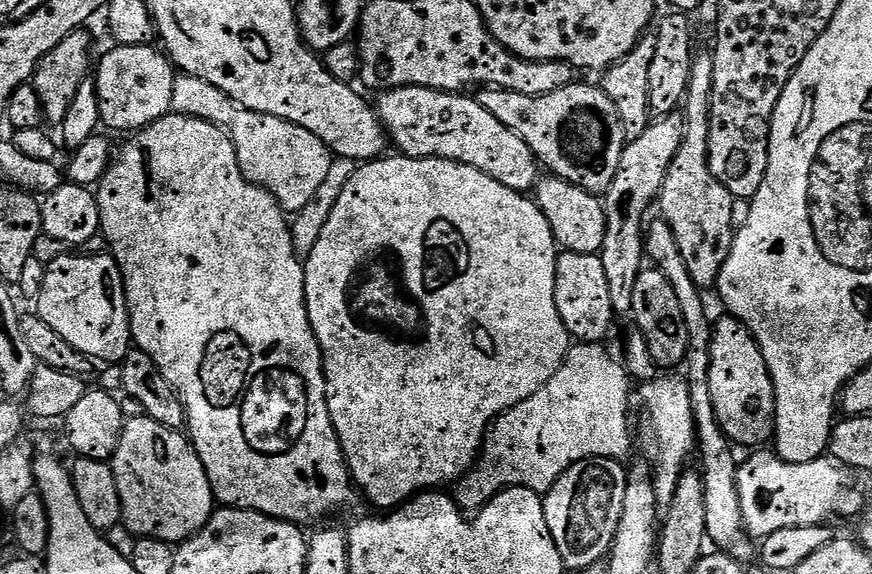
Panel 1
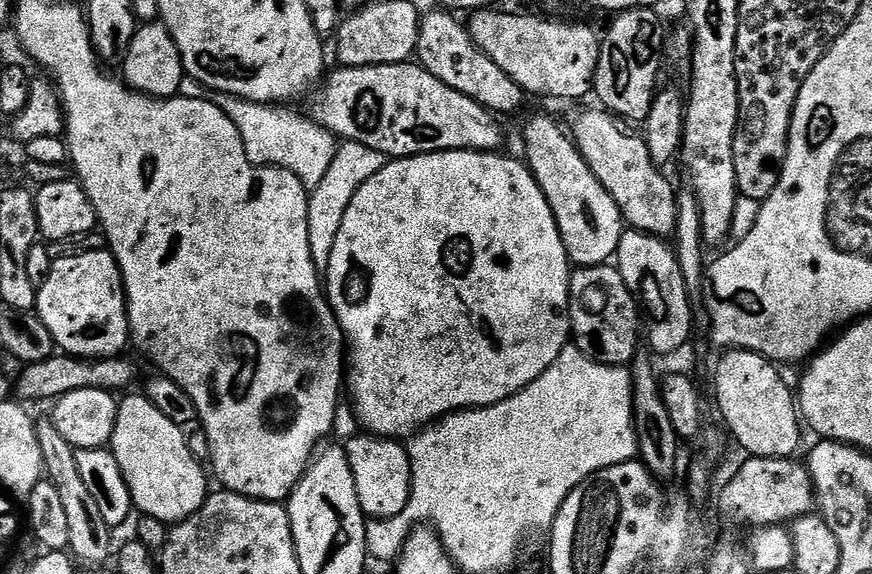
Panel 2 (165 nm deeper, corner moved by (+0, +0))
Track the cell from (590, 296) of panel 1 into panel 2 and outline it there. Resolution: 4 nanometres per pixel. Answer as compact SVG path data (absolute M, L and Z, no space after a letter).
M611 263L577 267L568 277L568 323L574 337L574 347L586 354L586 358L600 364L628 366L633 363L636 339L642 336L642 317L636 306L636 299L626 286L620 269Z

